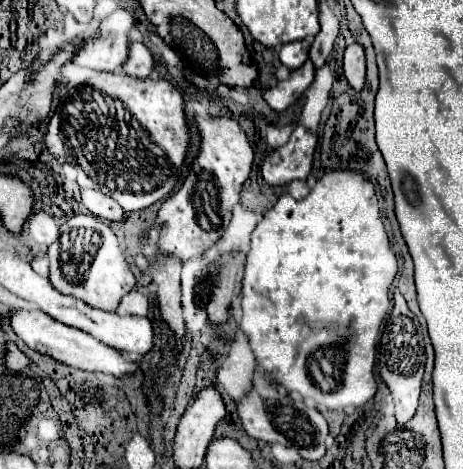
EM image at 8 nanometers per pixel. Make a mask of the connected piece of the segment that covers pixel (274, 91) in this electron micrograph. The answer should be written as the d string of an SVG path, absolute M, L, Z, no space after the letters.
M308 59L300 69L294 69L286 81L280 81L276 87L264 91L266 103L274 111L284 111L294 101L298 101L302 93L314 83L314 73L316 73L314 63Z

